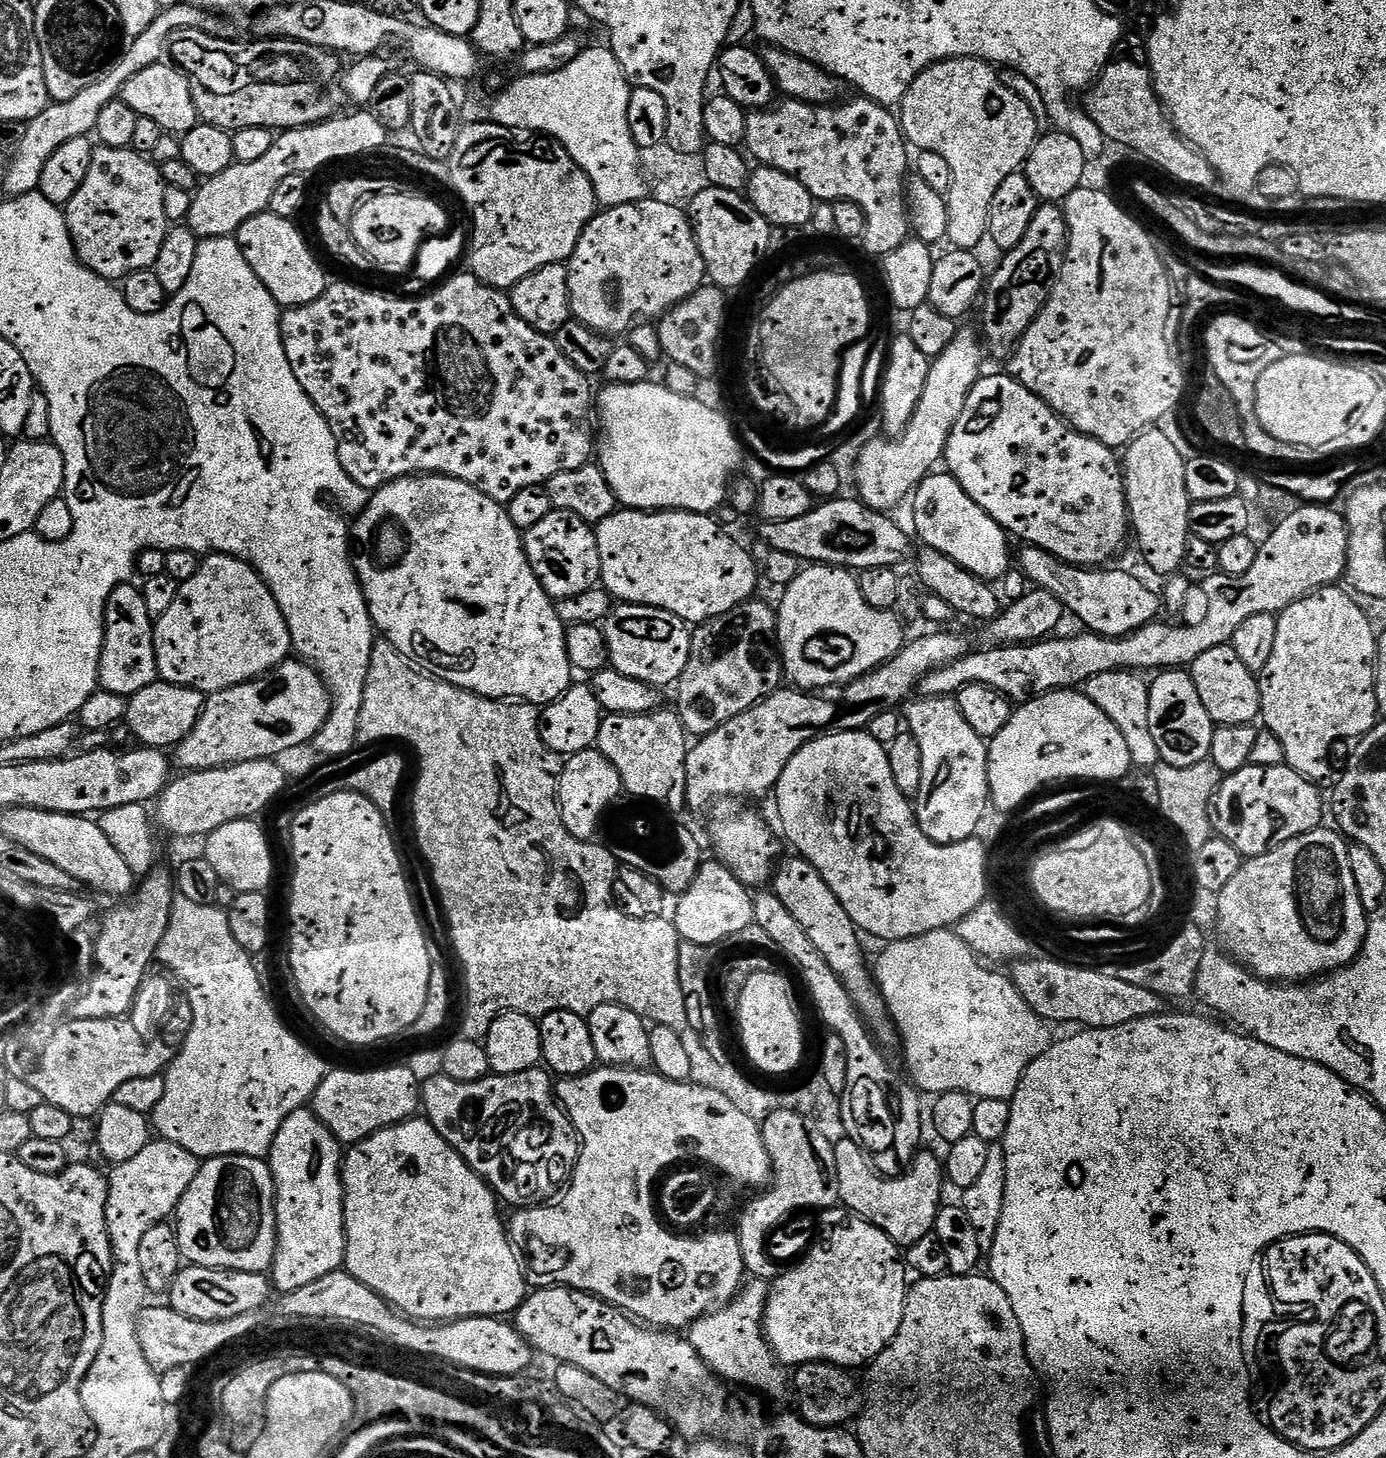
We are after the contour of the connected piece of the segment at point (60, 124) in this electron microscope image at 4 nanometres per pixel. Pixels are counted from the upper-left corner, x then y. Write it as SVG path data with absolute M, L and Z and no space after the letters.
M184 3L173 8L164 8L160 16L154 18L154 22L150 22L150 27L144 33L131 37L129 44L132 45L129 48L127 45L121 51L114 66L110 66L110 70L106 70L106 74L102 74L98 82L90 82L86 90L74 94L74 98L66 98L66 102L49 103L48 108L42 110L42 114L38 114L38 118L27 121L26 134L15 146L11 153L12 161L9 162L8 169L4 172L4 188L8 191L5 193L13 197L37 191L42 180L42 170L46 167L50 154L54 154L58 146L70 142L70 138L91 137L98 126L98 114L102 106L114 102L123 93L126 82L134 78L134 74L142 74L142 70L161 63L165 59L166 49L175 32L187 28L200 28L204 32L219 33L220 24L215 18L217 19L205 9L186 6Z

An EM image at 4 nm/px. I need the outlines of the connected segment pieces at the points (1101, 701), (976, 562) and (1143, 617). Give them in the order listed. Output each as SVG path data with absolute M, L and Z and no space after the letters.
M1107 672L1090 678L1082 685L1084 695L1122 730L1122 738L1126 738L1126 746L1130 746L1130 758L1137 769L1151 770L1161 763L1158 745L1154 742L1154 734L1150 734L1150 694L1149 681L1135 672Z
M929 474L920 483L911 501L912 508L916 511L917 534L924 539L923 543L927 547L946 554L970 574L996 582L1008 568L1009 533L998 522L994 522L994 518L990 518L986 510L979 508L970 499L954 477L947 474L936 475Z
M1024 544L1020 552L1020 568L1035 587L1046 590L1062 602L1065 613L1077 616L1089 633L1097 636L1129 636L1142 626L1153 623L1162 611L1161 597L1155 596L1142 581L1113 566L1073 566L1046 550Z

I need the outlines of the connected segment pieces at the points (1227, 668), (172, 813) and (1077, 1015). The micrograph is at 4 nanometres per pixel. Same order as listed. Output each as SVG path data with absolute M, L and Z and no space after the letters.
M1231 644L1206 650L1206 654L1200 655L1190 666L1190 675L1198 689L1198 698L1202 698L1202 706L1206 706L1206 714L1210 714L1213 725L1242 727L1255 725L1260 720L1260 681L1257 673L1246 670L1246 665L1238 658L1238 654L1234 654Z
M275 759L255 760L254 762L242 762L225 768L211 768L201 772L184 772L180 774L180 777L177 775L159 795L158 803L155 805L155 807L157 806L156 812L154 808L155 819L158 821L159 827L161 824L172 836L208 838L211 837L214 830L218 830L218 826L222 826L226 822L238 822L239 820L250 820L259 817L259 812L266 811L268 803L276 795L279 797L285 791L284 772L276 764L279 763Z
M1034 957L1015 961L1010 968L1010 978L1027 1004L1051 1023L1076 1022L1084 1028L1109 1028L1134 1022L1138 1018L1159 1016L1165 1011L1163 996L1154 994L1154 990L1142 990L1142 986L1122 982L1122 978L1111 971L1096 972L1095 967L1082 968L1056 958Z

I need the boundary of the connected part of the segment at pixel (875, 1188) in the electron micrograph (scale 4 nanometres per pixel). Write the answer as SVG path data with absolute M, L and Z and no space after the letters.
M845 1138L834 1145L840 1204L852 1215L878 1226L878 1230L885 1232L904 1250L934 1231L936 1216L942 1207L940 1191L946 1188L941 1157L924 1151L917 1151L916 1159L904 1175L882 1176L872 1167L868 1153L855 1139Z

